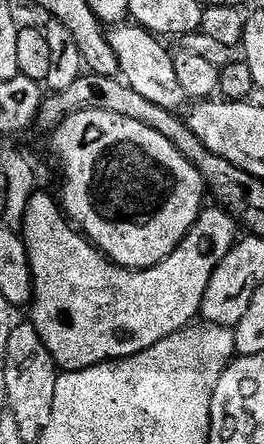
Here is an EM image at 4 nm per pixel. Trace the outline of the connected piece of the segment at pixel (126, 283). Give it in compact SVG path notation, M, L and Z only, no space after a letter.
M43 192L31 197L21 227L31 265L33 297L29 307L29 322L37 336L41 336L45 348L49 348L60 371L84 370L102 362L116 362L118 358L137 356L137 352L145 352L145 348L153 348L153 344L173 336L179 330L186 330L200 317L209 280L233 245L231 215L222 208L214 209L200 210L199 226L171 261L159 262L147 270L129 270L112 262L94 242L84 237L65 217L63 207L56 199L54 202Z

